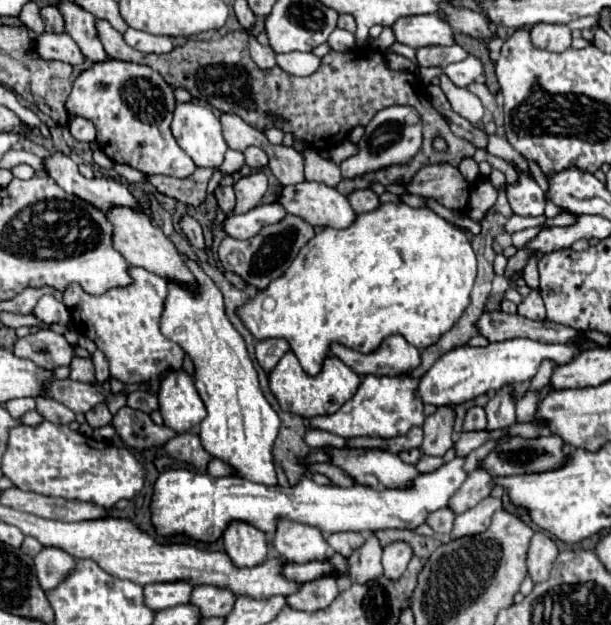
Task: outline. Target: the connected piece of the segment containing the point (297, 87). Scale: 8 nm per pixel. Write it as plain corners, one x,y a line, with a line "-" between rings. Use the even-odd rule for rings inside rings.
107,20
97,22
97,32
101,36
105,52
109,52
111,58
127,60
127,62
135,62
135,64
143,62
145,66
159,72
169,86
185,88
193,98
199,98
199,100
203,100
203,86
205,86
205,102
209,102
213,108
217,108
221,112
229,112
229,114
235,114
235,116
243,118
249,126
253,126
261,132
275,126
283,132
291,132
295,140
307,142
309,146
315,146
319,150
331,150
337,144
341,144
341,140
345,140
355,126
365,126
369,122
369,118
373,118
381,108
393,106
393,104
405,104
405,106
417,108
417,112
423,118
423,148
421,148
421,154
417,154
411,162
411,176
415,176
417,170
421,170
427,164
453,164
453,166
459,166
459,162
463,158
471,158
475,154
475,148
467,140
461,140
461,138
453,136
453,132
449,130
449,124
445,122
445,118
431,106
429,96
425,94
425,84
419,82
417,76
411,74
411,72
391,70
385,62
385,56
375,48
357,48
353,52
329,52
327,56
321,58
321,66
315,70
315,74
311,74
307,78
291,76
291,92
289,92
289,74
285,70
281,70
281,68
271,68
267,72
261,70
261,68
257,70
257,64
249,58
249,32
247,30
227,32
225,36
215,38
213,42
189,40
185,46
179,46
179,48
173,50
173,66
171,66
171,54
143,54
143,52
131,48
123,40
123,34
117,32
-
435,136
443,136
447,140
449,150
445,154
433,150
431,142
433,142

